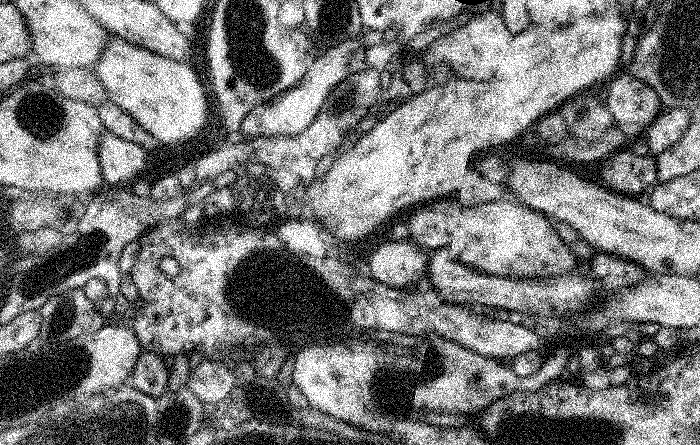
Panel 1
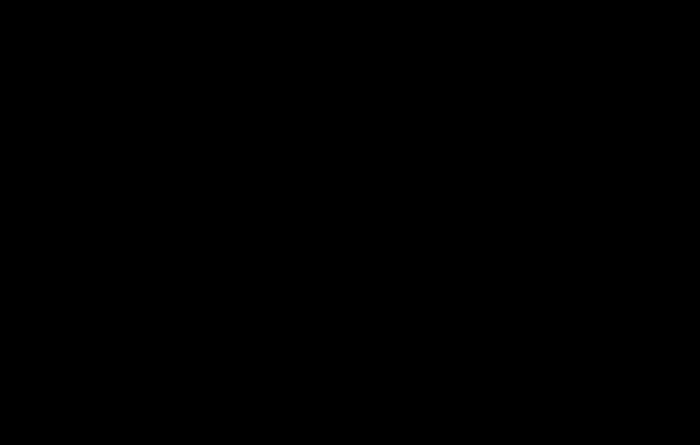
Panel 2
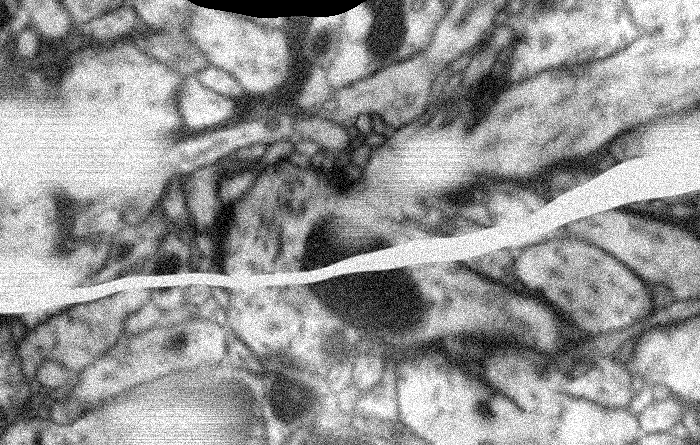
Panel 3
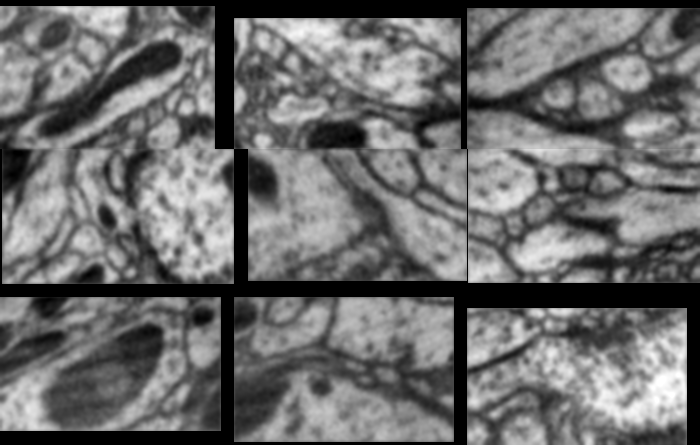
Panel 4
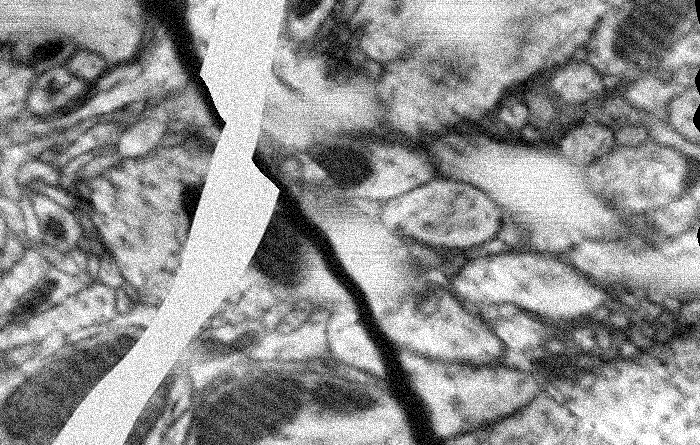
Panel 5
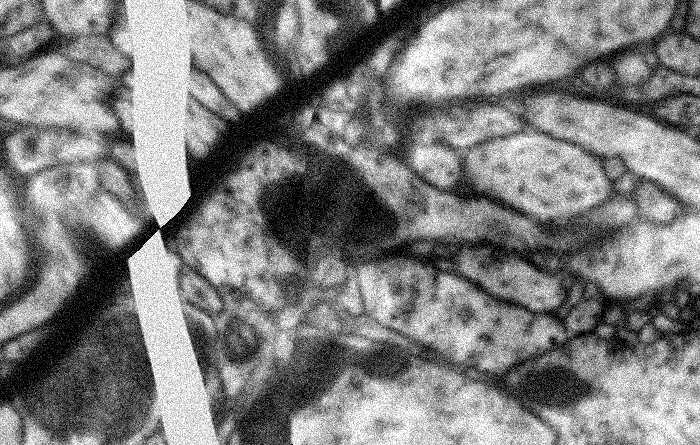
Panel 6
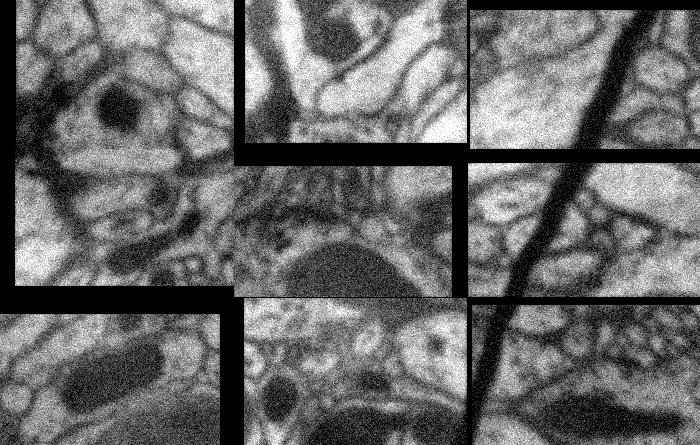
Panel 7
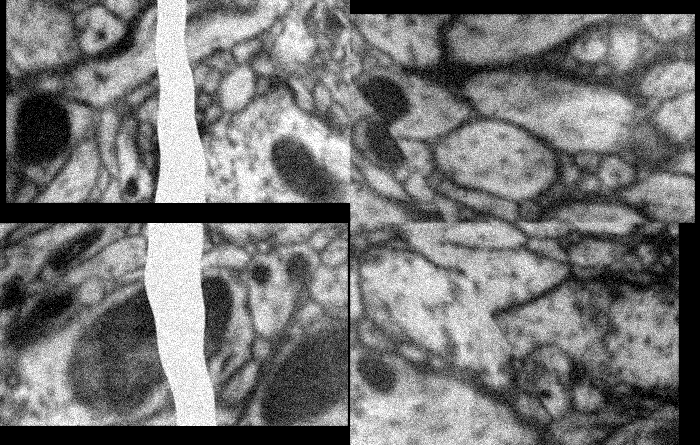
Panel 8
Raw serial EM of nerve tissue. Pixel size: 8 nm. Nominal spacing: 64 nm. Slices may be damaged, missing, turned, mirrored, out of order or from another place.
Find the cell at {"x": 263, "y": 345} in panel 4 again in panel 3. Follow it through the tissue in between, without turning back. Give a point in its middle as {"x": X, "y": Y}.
{"x": 381, "y": 403}

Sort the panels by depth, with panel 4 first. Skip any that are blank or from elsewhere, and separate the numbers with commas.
4, 8, 5, 3, 6, 7, 1

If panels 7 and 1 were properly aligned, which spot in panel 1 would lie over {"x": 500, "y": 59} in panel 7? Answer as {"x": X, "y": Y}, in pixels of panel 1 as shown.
{"x": 426, "y": 80}

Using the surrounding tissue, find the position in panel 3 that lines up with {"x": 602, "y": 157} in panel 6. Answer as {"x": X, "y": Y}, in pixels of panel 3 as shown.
{"x": 654, "y": 279}

